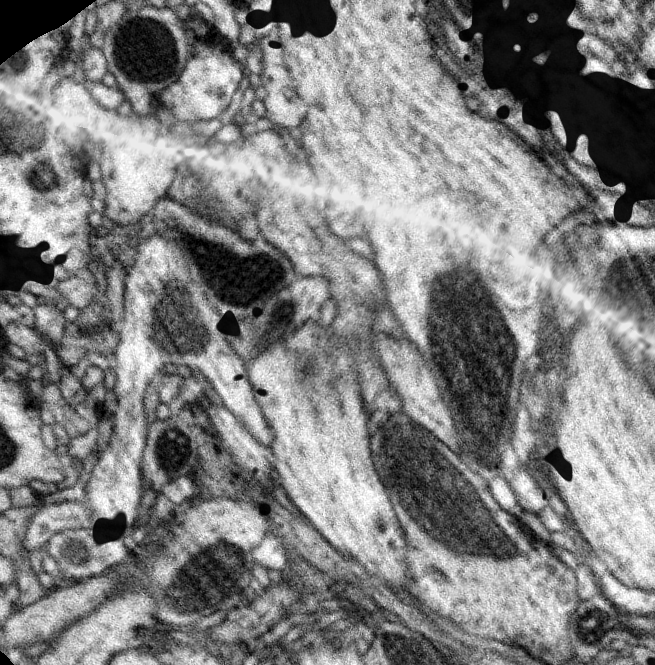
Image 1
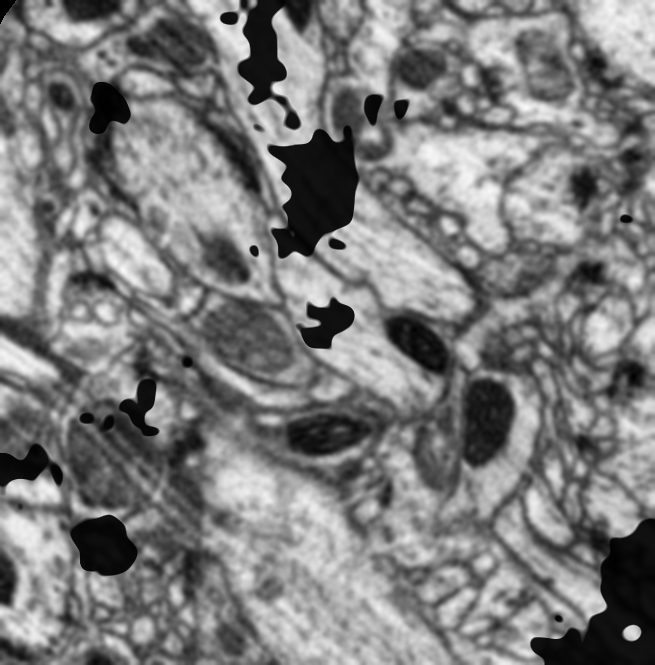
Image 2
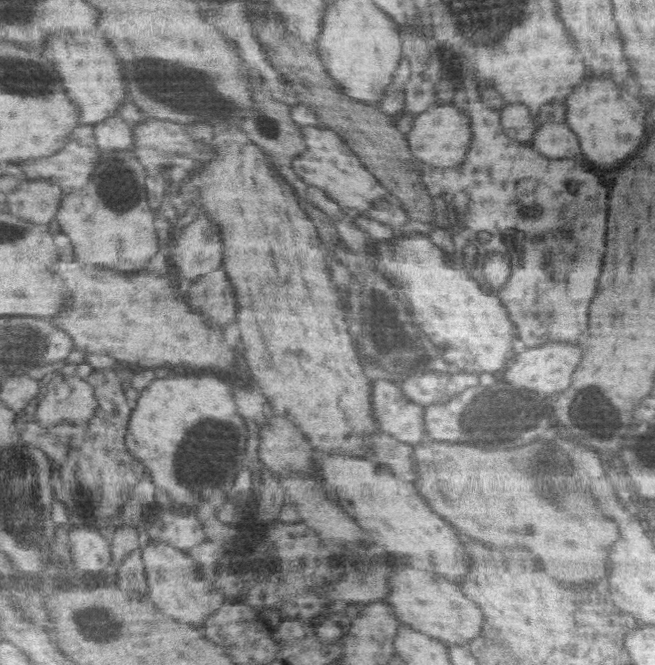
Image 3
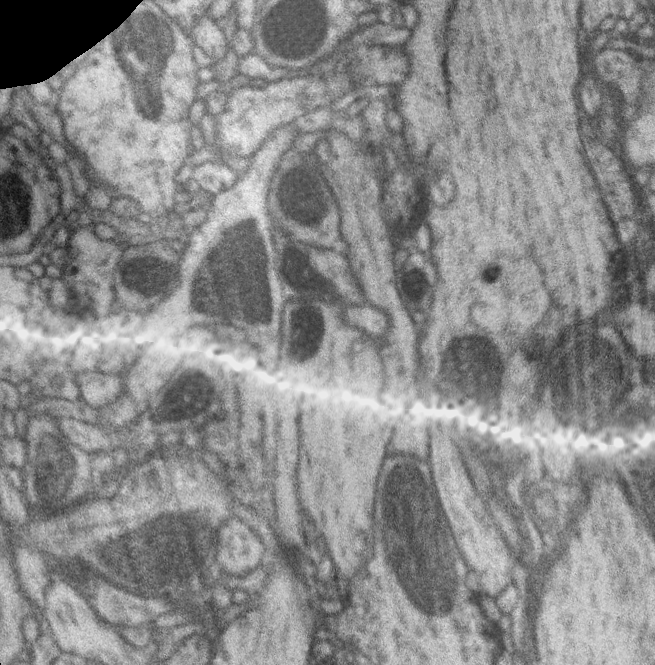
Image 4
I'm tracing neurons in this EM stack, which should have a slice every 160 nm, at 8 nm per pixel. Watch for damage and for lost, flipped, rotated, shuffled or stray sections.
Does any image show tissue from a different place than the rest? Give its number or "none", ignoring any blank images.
3

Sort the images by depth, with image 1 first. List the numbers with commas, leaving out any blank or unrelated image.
1, 4, 2

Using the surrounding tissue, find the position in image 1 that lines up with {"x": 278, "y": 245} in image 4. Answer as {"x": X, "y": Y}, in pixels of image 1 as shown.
{"x": 203, "y": 261}

